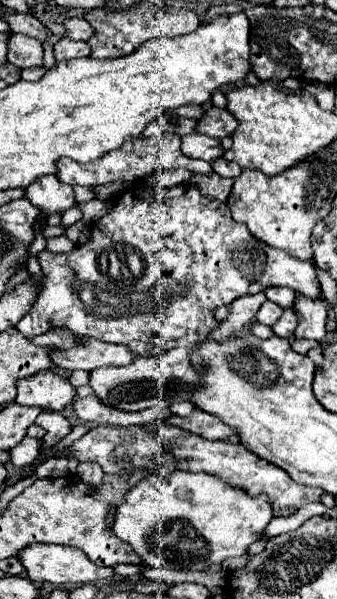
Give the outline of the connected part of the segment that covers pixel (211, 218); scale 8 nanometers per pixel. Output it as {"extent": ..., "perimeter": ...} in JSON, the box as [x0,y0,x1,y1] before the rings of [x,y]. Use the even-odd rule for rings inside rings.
{"extent":[17,133,321,357],"perimeter":[[[177,133],[127,139],[119,149],[105,153],[91,163],[75,163],[63,157],[57,161],[57,179],[61,179],[61,183],[95,187],[103,183],[122,181],[129,186],[121,197],[115,199],[109,213],[93,223],[87,243],[83,243],[81,247],[77,245],[71,253],[41,251],[37,255],[45,279],[37,301],[33,303],[29,313],[17,323],[17,329],[25,337],[37,337],[41,333],[47,333],[49,329],[67,327],[77,335],[127,345],[131,353],[141,353],[141,357],[153,357],[161,351],[169,351],[175,347],[203,343],[209,333],[219,327],[219,321],[215,319],[215,309],[221,305],[229,305],[243,295],[253,295],[275,285],[291,287],[293,291],[307,297],[317,297],[321,293],[311,261],[295,259],[289,253],[263,245],[259,239],[251,237],[249,229],[243,223],[233,221],[227,203],[203,197],[193,185],[177,185],[171,189],[152,189],[145,186],[141,179],[155,173],[153,153],[161,153],[161,149],[169,149],[169,145],[181,145]],[[133,257],[139,257],[139,269],[135,269],[133,261],[137,259]],[[181,329],[185,331],[185,339],[181,339]]]}

